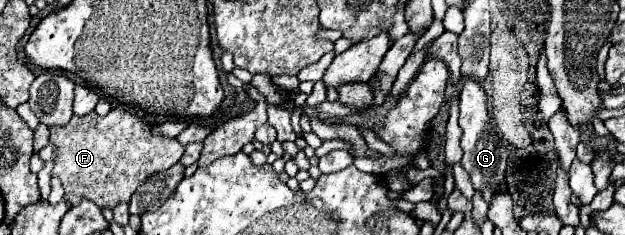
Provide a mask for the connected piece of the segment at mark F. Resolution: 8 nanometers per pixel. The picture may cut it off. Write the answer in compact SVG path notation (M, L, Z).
M122 107L112 109L106 117L100 117L94 111L84 115L84 117L74 115L70 119L70 123L64 127L50 127L50 143L54 143L54 147L56 147L52 177L58 177L62 187L66 183L64 197L72 205L80 203L80 199L90 199L98 207L108 205L112 209L122 201L130 201L134 189L146 179L146 175L152 175L152 173L158 173L162 169L172 167L184 155L184 145L180 145L176 139L152 135L152 123L148 123L140 115L130 113L128 109L122 109Z

